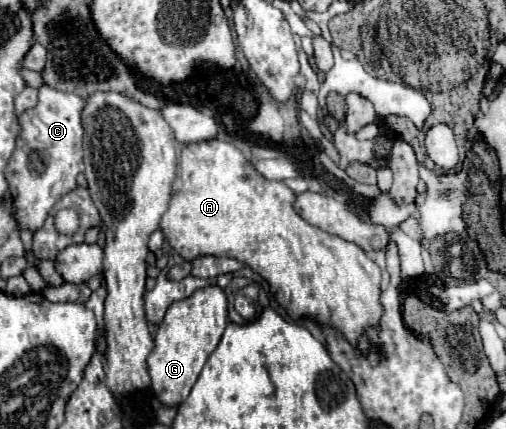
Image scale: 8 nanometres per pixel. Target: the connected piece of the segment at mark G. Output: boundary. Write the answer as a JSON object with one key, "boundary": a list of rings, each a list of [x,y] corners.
{"boundary":[[[218,285],[198,289],[194,295],[172,303],[166,311],[162,325],[154,337],[154,351],[148,357],[148,373],[152,379],[152,391],[162,405],[178,407],[196,383],[206,359],[216,349],[226,325],[226,295]]]}

